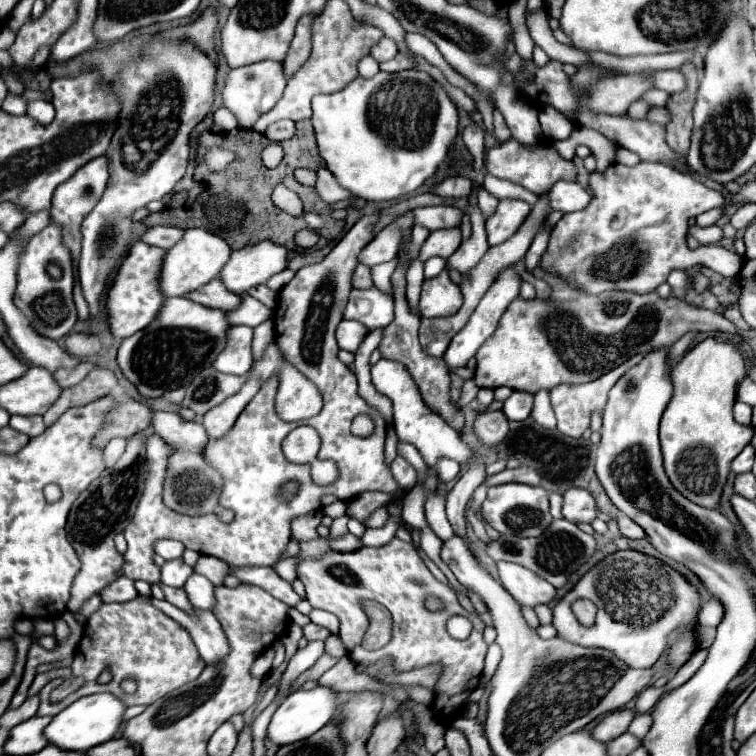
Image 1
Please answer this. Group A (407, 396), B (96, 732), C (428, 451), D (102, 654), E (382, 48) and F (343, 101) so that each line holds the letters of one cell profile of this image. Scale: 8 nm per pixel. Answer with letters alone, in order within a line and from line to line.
A C
B
D
E
F

